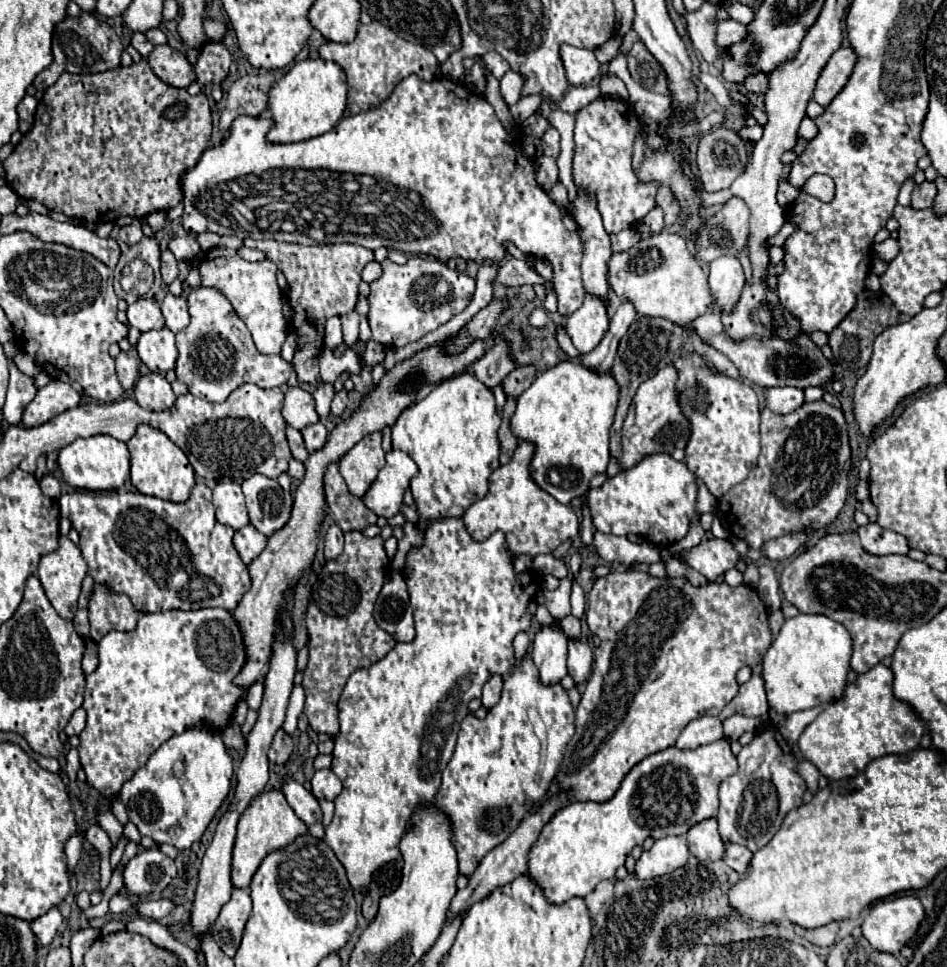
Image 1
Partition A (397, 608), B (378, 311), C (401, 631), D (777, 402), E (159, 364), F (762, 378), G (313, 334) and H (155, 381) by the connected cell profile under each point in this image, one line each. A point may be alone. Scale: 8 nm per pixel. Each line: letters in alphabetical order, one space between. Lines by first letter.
A C
B
D
E
F
G
H

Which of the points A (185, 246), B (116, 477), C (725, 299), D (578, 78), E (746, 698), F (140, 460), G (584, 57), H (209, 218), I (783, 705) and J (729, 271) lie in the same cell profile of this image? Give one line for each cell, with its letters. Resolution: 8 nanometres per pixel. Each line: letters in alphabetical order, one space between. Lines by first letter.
A
B
C J
D G
E
F
H
I

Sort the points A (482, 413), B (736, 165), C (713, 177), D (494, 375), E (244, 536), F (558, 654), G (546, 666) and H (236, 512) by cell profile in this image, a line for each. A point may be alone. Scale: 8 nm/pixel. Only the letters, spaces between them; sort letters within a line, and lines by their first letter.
A
B C
D
E
F G
H

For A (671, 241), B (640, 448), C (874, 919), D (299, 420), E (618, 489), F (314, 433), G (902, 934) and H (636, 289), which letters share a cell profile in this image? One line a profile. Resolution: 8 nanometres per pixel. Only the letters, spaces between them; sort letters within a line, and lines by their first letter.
A H
B
C G
D
E
F

